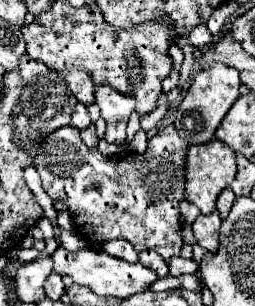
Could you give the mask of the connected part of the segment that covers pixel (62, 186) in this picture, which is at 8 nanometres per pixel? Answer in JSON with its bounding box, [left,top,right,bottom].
[34,126,188,262]

